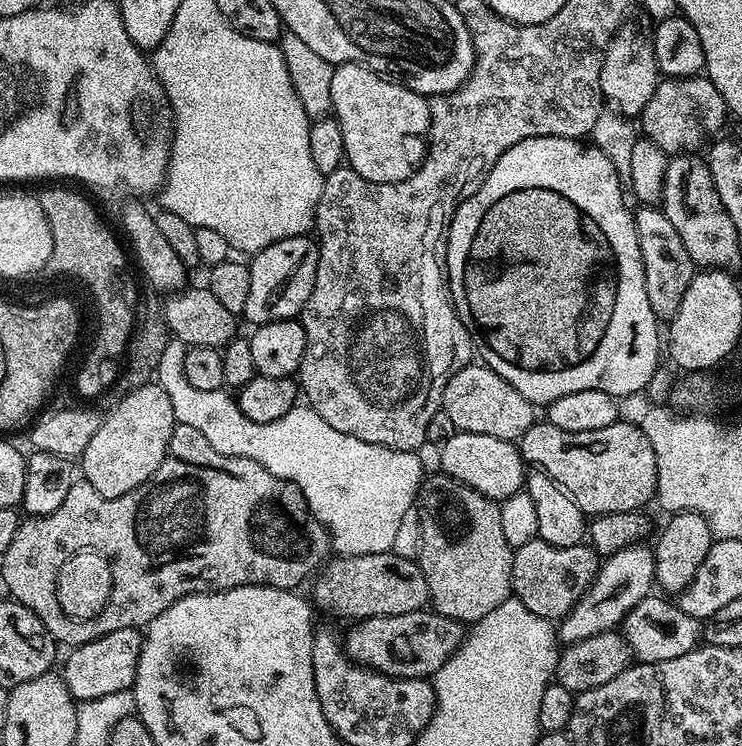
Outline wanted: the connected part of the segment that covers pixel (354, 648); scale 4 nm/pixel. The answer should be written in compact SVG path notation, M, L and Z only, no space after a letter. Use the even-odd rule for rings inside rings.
M421 610L410 614L375 616L351 625L346 632L346 651L355 663L374 668L387 676L423 680L435 674L454 653L466 635L465 625L454 618L446 618L435 610Z

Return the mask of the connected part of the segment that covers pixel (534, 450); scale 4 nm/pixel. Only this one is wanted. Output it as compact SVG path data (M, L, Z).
M537 422L522 434L518 441L521 456L525 465L532 468L540 468L554 482L558 482L578 502L585 517L595 518L606 514L618 514L619 512L638 512L645 506L653 503L656 495L656 479L658 478L658 466L655 464L654 449L650 446L650 439L641 430L639 423L624 424L617 422L610 426L602 426L602 430L558 430L558 426L547 422Z

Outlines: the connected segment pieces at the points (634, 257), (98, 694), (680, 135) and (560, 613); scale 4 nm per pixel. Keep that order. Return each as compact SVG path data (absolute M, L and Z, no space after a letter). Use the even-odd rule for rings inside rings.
M535 136L510 146L510 150L506 150L506 154L502 154L502 158L494 162L479 190L473 196L465 198L452 215L452 223L448 225L446 261L452 305L455 306L460 321L472 335L472 343L479 359L498 374L502 374L502 378L506 378L506 382L510 382L510 386L514 386L514 390L518 390L518 394L522 394L522 398L526 398L533 406L553 404L558 398L562 398L562 394L574 394L578 390L602 390L617 398L632 396L640 391L643 393L649 387L652 376L661 367L662 328L654 310L650 310L650 298L646 298L636 217L633 209L628 209L628 204L624 201L624 192L626 196L625 185L614 170L614 162L610 162L610 158L606 158L606 154L602 154L602 150L598 150L595 144L561 136Z
M127 628L102 634L102 638L94 638L71 649L64 660L62 675L73 700L79 702L101 698L106 694L131 689L136 682L136 663L140 657L140 649L145 647L145 644L141 629Z
M707 75L677 76L661 79L650 102L640 111L639 127L643 135L669 154L692 154L705 147L707 136L715 137L724 124L726 109L722 94L710 82Z
M542 539L526 542L512 554L512 596L542 618L559 622L580 601L596 577L601 557L587 543L554 546Z

